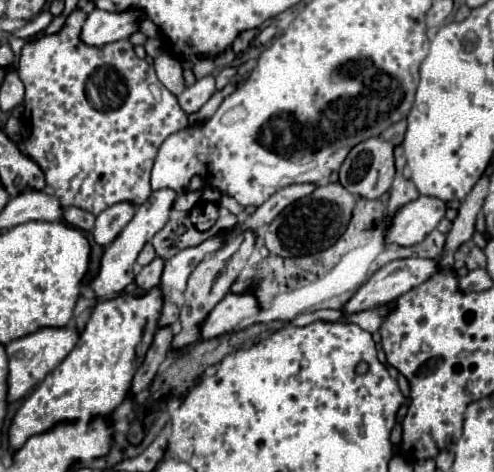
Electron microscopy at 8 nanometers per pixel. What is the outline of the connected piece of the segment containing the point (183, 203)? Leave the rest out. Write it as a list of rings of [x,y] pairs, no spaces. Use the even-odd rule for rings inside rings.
[[[184,191],[182,195],[178,195],[174,209],[182,209],[189,214],[190,210],[200,201],[200,191]]]

